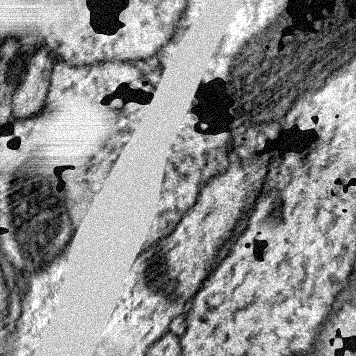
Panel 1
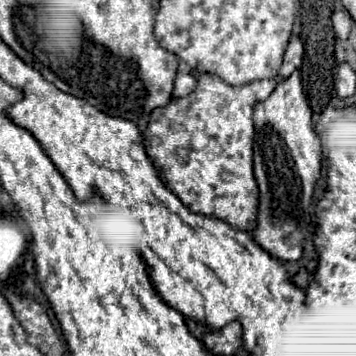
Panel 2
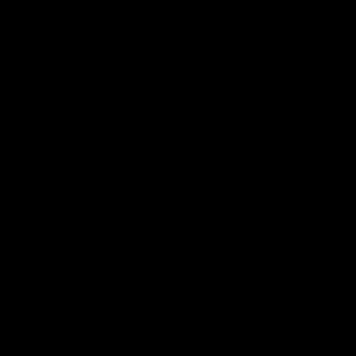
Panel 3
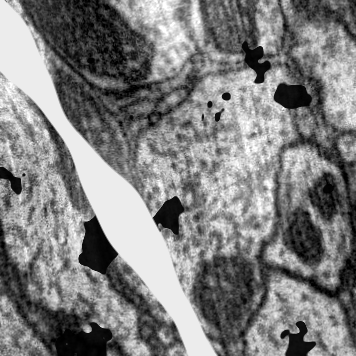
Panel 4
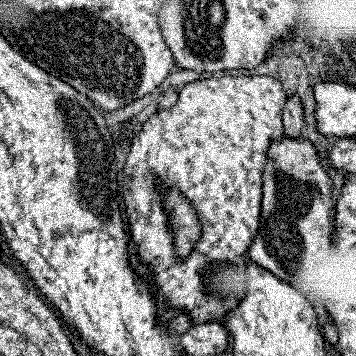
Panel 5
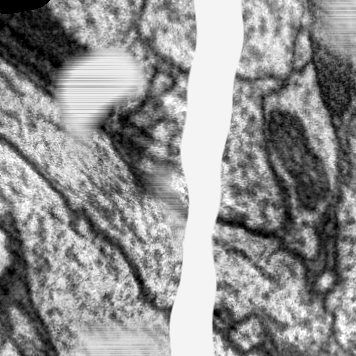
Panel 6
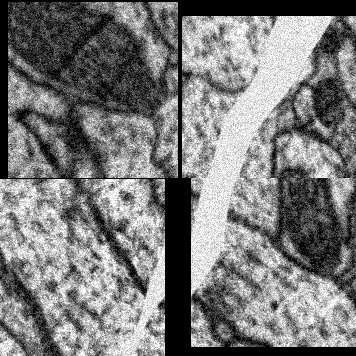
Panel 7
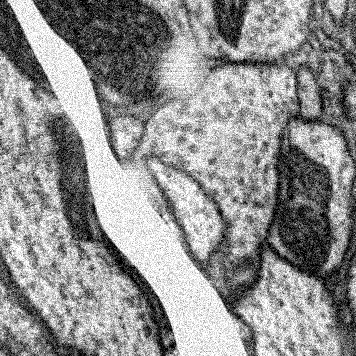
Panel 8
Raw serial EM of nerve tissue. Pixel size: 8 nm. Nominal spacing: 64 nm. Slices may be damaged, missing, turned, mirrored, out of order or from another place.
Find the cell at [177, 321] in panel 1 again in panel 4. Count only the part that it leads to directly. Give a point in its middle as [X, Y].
[164, 334]

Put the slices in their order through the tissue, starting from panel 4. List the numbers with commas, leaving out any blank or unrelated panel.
4, 5, 8, 1, 7, 2, 6

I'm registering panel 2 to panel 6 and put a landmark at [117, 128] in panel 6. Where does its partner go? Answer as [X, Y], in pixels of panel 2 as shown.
[148, 126]

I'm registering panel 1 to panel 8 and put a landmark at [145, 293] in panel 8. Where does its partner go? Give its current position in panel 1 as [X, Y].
[207, 284]

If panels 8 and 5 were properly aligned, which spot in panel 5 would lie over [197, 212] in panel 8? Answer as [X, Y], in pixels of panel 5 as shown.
[182, 220]

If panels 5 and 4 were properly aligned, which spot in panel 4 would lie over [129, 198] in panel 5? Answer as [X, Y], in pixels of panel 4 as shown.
[147, 185]

